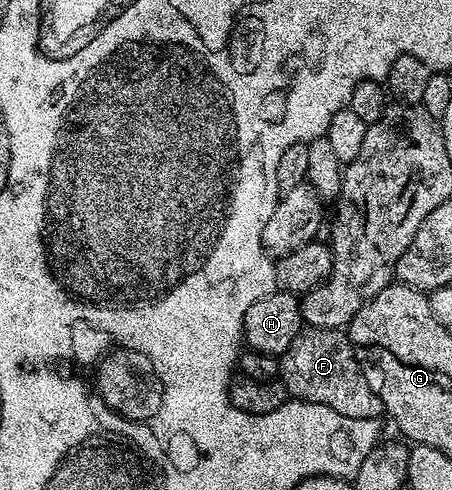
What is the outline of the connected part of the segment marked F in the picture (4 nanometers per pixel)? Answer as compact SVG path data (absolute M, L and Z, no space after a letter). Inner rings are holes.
M304 327L302 332L293 338L293 346L285 350L279 360L279 376L287 387L288 397L295 400L308 400L314 404L324 404L349 418L365 418L379 420L384 415L383 399L379 396L376 385L366 376L364 365L357 355L355 347L351 345L351 338L346 331L338 328L309 328Z

